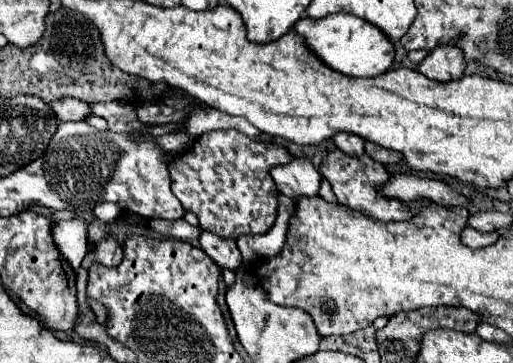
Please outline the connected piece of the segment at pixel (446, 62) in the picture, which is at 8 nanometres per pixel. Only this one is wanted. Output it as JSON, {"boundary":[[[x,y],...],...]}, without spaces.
{"boundary":[[[443,45],[433,49],[417,65],[417,69],[433,81],[455,81],[455,79],[461,79],[465,73],[465,57],[459,47]]]}

